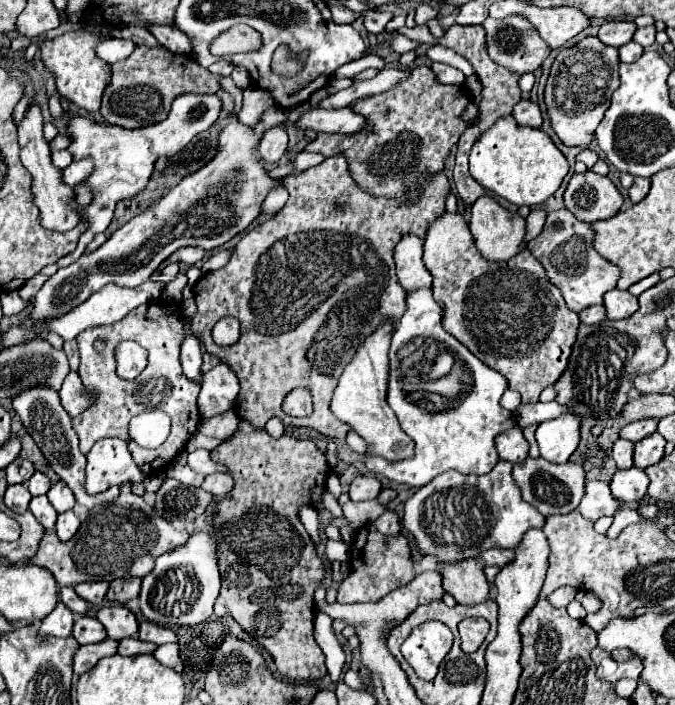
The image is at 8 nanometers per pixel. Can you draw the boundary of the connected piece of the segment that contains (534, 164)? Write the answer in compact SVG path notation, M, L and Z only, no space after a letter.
M503 116L475 142L469 156L469 172L483 188L511 204L537 206L555 194L569 172L569 164L543 130L519 126L513 116Z

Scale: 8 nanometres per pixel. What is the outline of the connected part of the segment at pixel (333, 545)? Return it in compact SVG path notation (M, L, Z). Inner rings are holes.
M327 540L327 544L325 544L325 554L329 556L331 562L349 562L351 554L347 550L349 550L349 546L341 540Z

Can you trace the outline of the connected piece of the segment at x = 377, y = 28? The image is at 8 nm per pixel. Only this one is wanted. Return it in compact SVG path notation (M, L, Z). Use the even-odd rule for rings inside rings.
M369 10L363 14L365 20L365 28L369 34L379 34L385 31L387 22L393 18L391 12L377 12L377 10Z

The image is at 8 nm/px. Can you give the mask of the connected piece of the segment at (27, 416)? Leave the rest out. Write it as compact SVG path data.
M49 388L25 390L25 394L19 394L13 400L13 410L19 414L23 426L27 428L27 432L33 436L33 440L41 448L41 452L45 454L45 458L51 464L51 468L73 490L77 504L81 504L81 506L85 506L85 508L91 510L93 506L115 500L119 495L120 485L111 487L106 491L106 494L91 496L91 494L85 492L85 456L79 450L79 440L77 440L77 434L75 434L73 426L71 426L71 418L63 410L57 392L53 392Z

